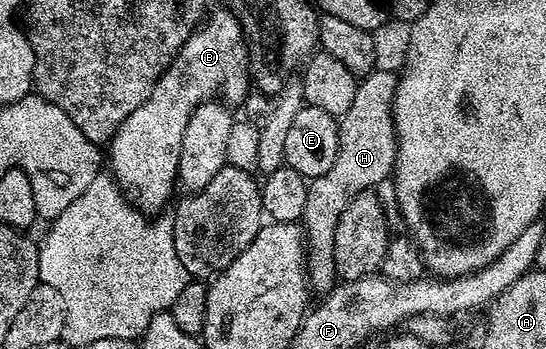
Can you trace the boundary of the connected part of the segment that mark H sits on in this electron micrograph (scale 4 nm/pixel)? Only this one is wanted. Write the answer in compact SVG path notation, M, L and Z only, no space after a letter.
M381 70L372 71L359 79L352 106L348 106L346 113L338 120L340 150L336 150L336 158L328 174L320 174L320 178L309 181L308 202L304 206L300 223L306 241L306 278L315 293L325 294L335 286L336 226L348 202L352 202L356 194L377 189L377 184L385 180L387 183L391 179L398 153L398 139L394 129L394 91L398 81L399 77L395 73L393 76Z

